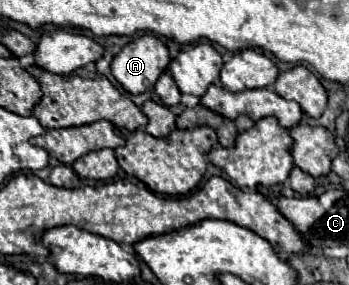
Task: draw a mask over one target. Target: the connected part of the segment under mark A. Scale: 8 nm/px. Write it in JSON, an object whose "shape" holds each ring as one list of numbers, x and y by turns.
{"shape":[[142,34,128,42,112,60,110,70,118,84,130,94,142,94,170,64,168,48,152,34]]}

